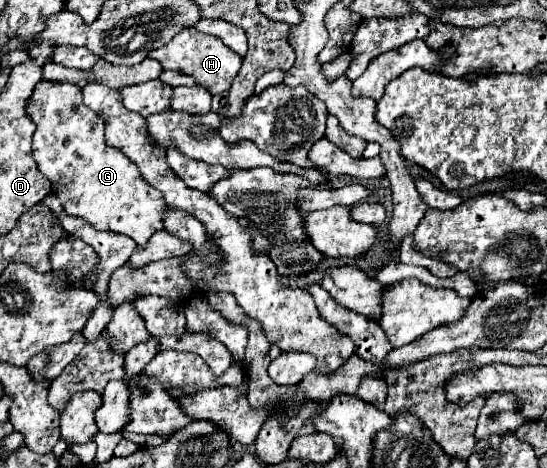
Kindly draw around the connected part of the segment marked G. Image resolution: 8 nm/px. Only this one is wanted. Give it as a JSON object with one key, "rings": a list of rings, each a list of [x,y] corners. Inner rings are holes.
{"rings":[[[40,81],[26,103],[26,115],[36,123],[32,155],[38,163],[38,169],[52,181],[52,193],[60,199],[64,213],[82,217],[96,229],[110,229],[116,233],[130,235],[140,247],[154,235],[154,231],[164,229],[166,217],[166,203],[162,193],[150,187],[138,167],[118,149],[106,145],[104,141],[104,123],[102,119],[82,103],[82,89],[74,83],[54,83],[54,81]]]}

